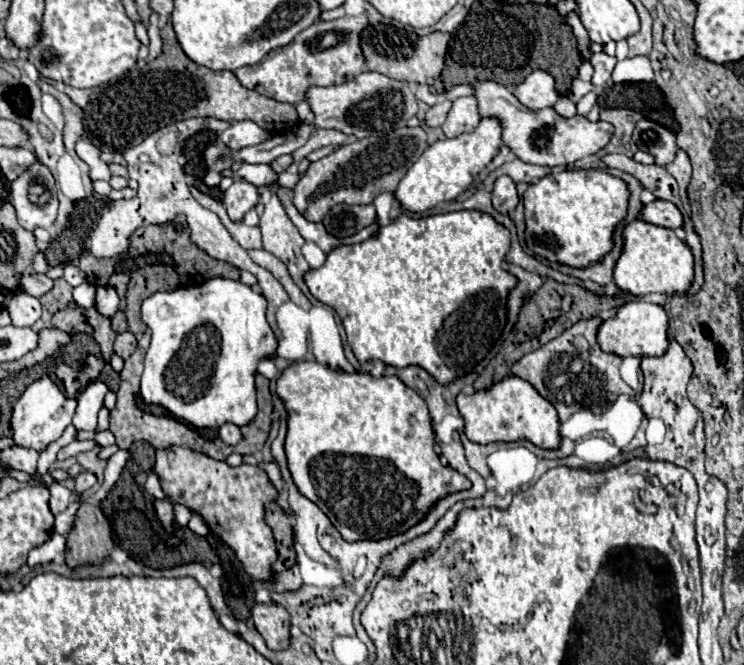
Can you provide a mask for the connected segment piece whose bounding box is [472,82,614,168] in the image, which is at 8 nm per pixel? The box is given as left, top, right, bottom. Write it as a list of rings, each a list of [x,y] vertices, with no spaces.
[[[476,82],[472,84],[472,88],[474,88],[474,98],[478,100],[480,116],[500,118],[504,126],[502,142],[510,146],[520,160],[530,164],[552,168],[560,164],[570,164],[580,158],[588,158],[598,150],[602,150],[614,132],[614,126],[608,122],[600,122],[600,120],[588,122],[584,116],[564,118],[554,108],[544,108],[538,112],[528,110],[508,88],[496,82]]]

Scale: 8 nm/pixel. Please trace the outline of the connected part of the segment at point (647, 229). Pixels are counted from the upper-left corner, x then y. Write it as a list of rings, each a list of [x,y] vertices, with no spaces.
[[[634,220],[626,224],[622,238],[622,254],[614,266],[614,284],[620,290],[638,298],[646,294],[674,294],[688,290],[694,278],[694,258],[690,248],[676,236],[674,230]]]

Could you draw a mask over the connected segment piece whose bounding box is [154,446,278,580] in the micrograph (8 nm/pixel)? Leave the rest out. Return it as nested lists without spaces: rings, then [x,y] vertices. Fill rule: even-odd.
[[[180,446],[180,462],[172,460],[168,450],[158,448],[154,470],[160,476],[164,492],[186,508],[198,512],[210,530],[236,552],[250,578],[270,578],[272,562],[276,560],[276,546],[272,530],[264,522],[264,504],[276,500],[278,494],[270,486],[268,476],[260,466],[240,464],[234,468],[224,460],[216,460],[202,452],[194,452],[192,448]]]

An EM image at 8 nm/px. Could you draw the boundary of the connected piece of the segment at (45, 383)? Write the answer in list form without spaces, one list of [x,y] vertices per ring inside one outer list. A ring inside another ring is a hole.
[[[44,374],[42,378],[32,382],[14,404],[12,418],[10,418],[10,432],[12,432],[10,440],[14,442],[14,446],[42,452],[48,444],[56,442],[62,436],[64,428],[72,422],[76,404],[78,404],[76,398],[66,398],[62,392],[58,392],[58,386],[50,380],[50,376]]]

